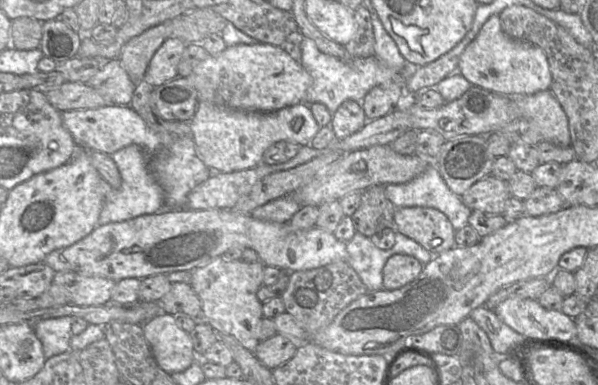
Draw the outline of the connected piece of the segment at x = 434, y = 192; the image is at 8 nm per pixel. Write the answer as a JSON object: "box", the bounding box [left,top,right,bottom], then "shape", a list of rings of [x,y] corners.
{"box":[384,163,472,231],"shape":[[[429,163],[422,174],[408,182],[384,187],[386,197],[395,208],[420,206],[437,209],[447,216],[455,231],[468,224],[472,211],[449,189],[434,163]]]}

